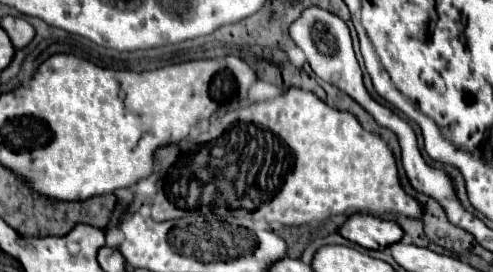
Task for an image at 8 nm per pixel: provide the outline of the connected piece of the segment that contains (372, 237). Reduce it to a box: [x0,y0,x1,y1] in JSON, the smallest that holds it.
[340,215,404,249]

